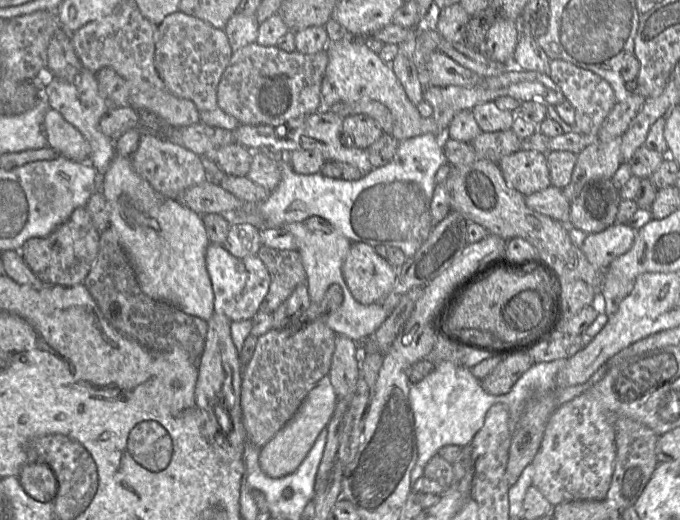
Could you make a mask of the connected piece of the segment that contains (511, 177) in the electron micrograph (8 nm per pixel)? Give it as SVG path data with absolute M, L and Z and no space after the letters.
M519 150L504 156L498 165L506 183L524 196L551 186L546 154Z

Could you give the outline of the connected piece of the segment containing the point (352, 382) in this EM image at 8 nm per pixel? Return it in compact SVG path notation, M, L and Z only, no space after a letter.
M337 335L328 376L338 399L352 400L356 391L359 366L357 343L344 335Z

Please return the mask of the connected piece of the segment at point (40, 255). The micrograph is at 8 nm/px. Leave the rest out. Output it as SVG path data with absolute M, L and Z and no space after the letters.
M85 206L76 208L69 219L47 237L28 239L20 253L27 266L45 285L73 286L82 283L93 266L100 233Z

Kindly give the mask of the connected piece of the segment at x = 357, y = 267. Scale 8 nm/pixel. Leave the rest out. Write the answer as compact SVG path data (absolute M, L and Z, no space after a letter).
M352 242L342 265L350 293L363 305L382 302L393 289L397 272L398 269L379 256L374 247L364 242Z

